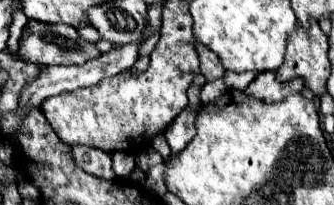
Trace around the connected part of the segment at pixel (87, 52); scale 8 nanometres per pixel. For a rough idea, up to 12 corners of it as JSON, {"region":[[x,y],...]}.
{"region":[[28,21],[20,55],[32,65],[98,57],[74,27]]}

